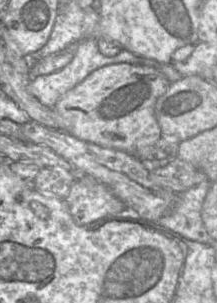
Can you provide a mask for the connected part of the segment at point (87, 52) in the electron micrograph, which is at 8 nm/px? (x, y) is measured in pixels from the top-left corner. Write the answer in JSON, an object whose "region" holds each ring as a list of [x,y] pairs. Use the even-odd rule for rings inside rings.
{"region":[[[87,38],[77,43],[73,48],[73,59],[61,70],[39,75],[33,78],[29,83],[29,92],[43,105],[53,108],[57,101],[69,90],[74,88],[83,79],[85,79],[94,70],[105,65],[129,63],[133,65],[146,65],[153,67],[160,71],[170,83],[178,81],[182,75],[171,65],[157,62],[156,60],[138,56],[126,49],[122,49],[116,56],[104,56],[98,49],[97,40],[94,38]]]}

